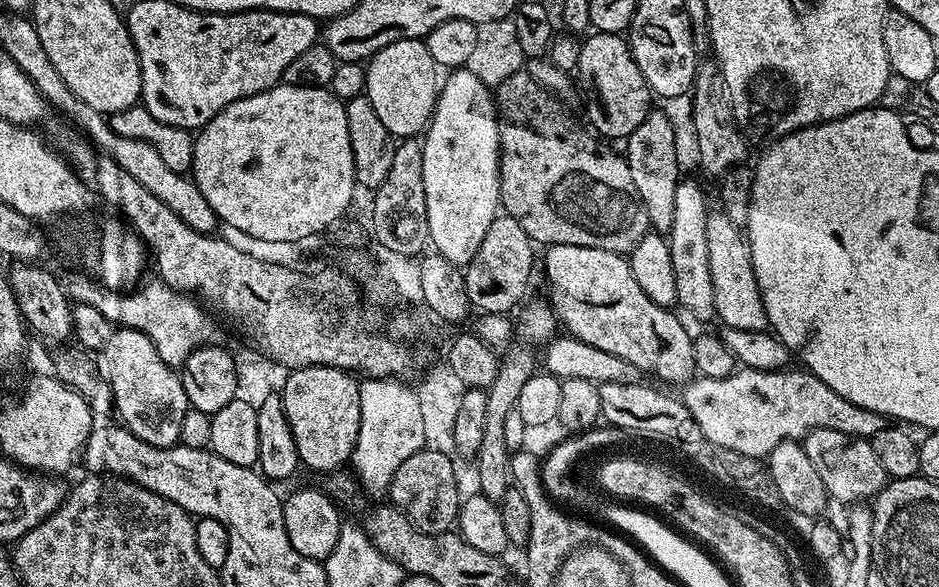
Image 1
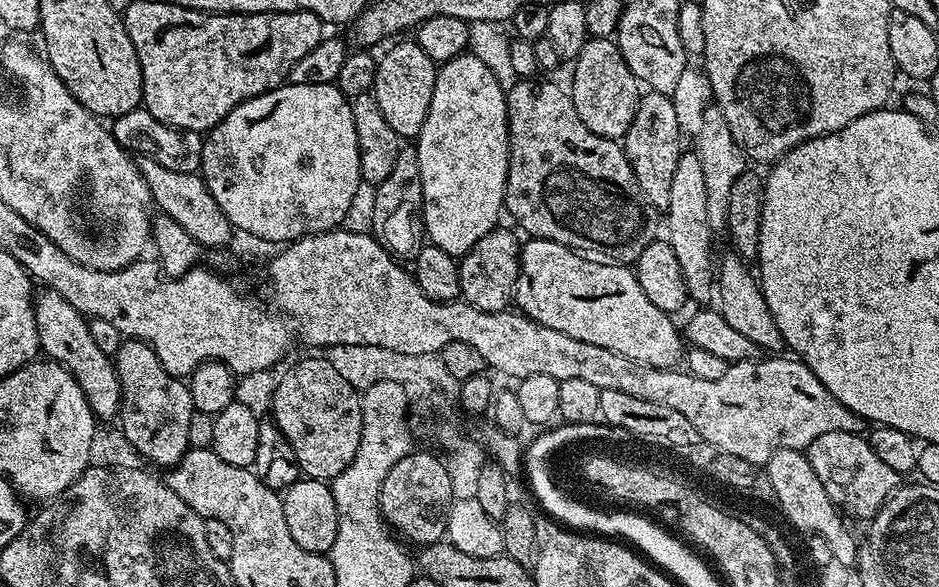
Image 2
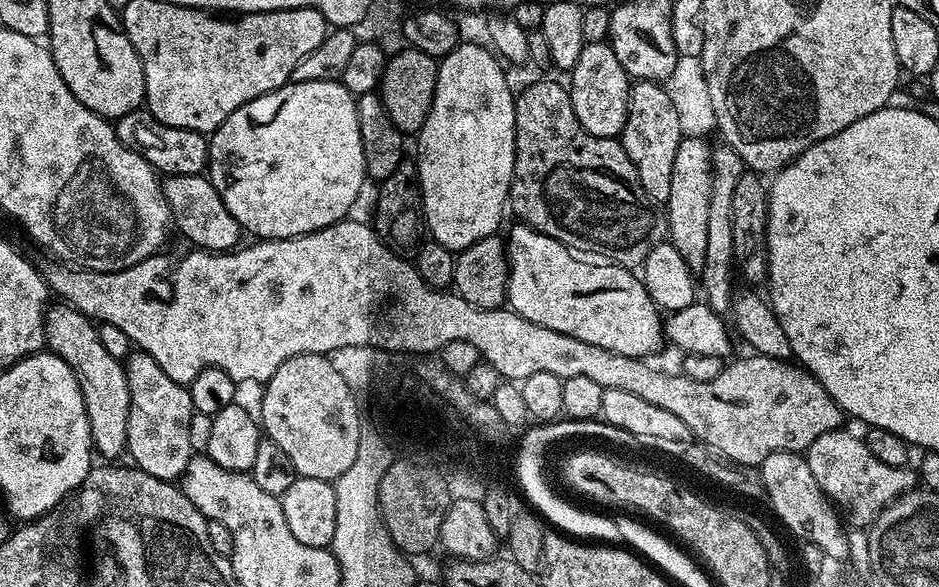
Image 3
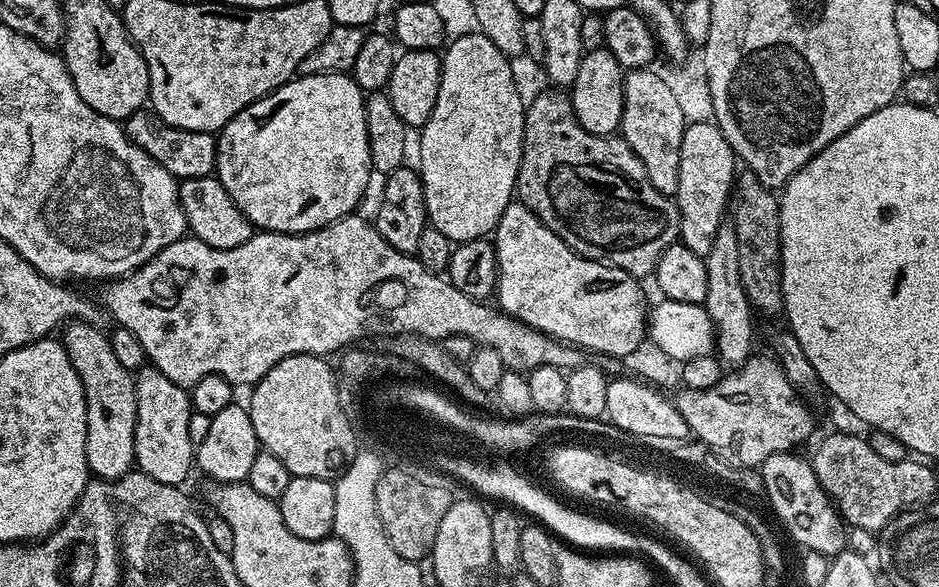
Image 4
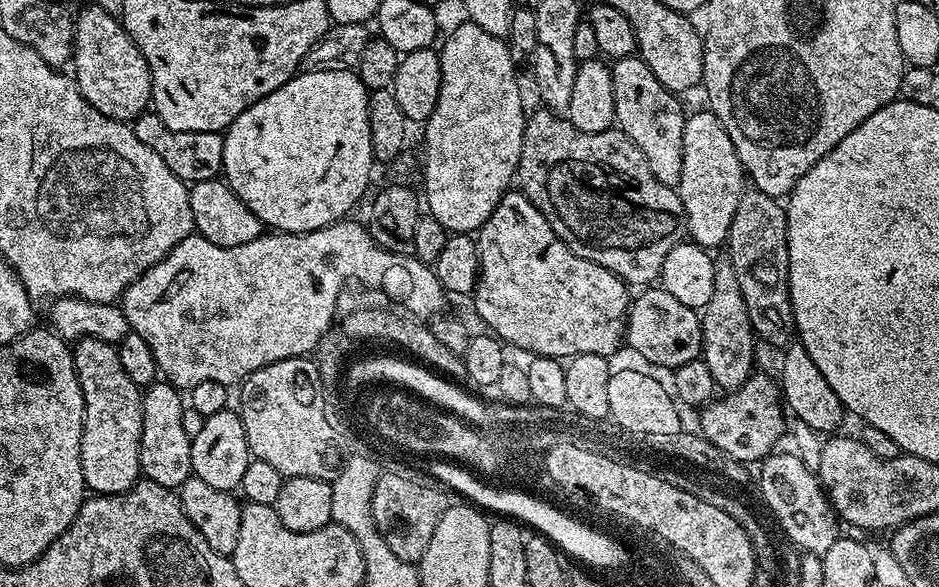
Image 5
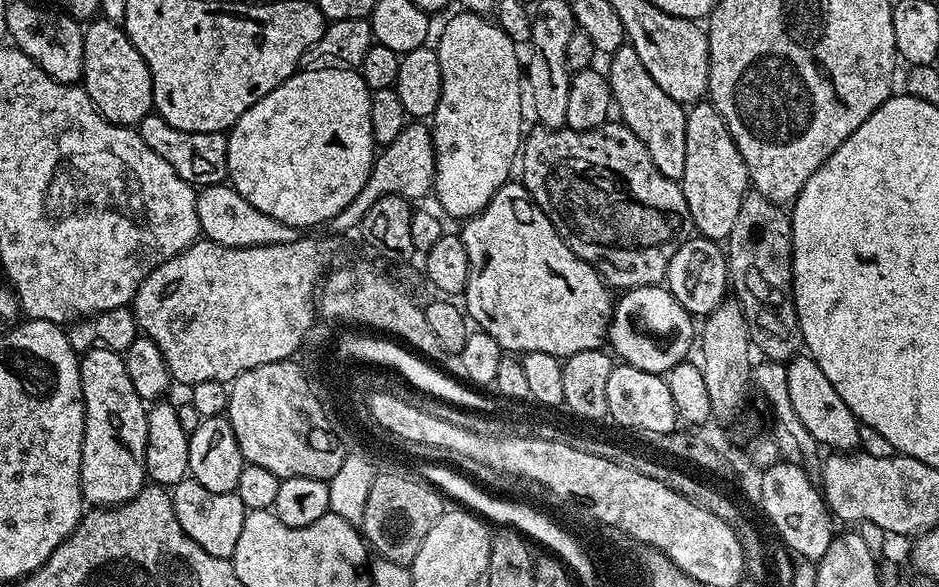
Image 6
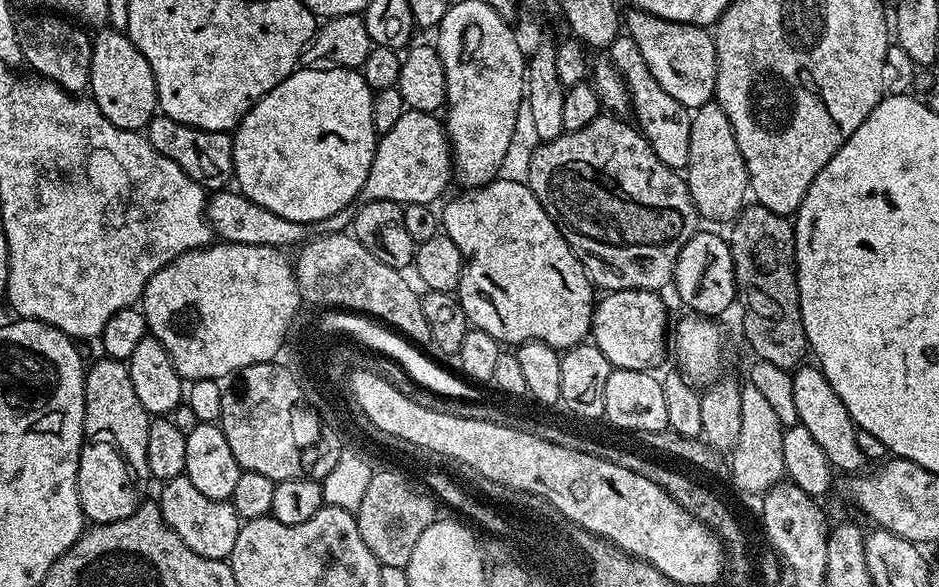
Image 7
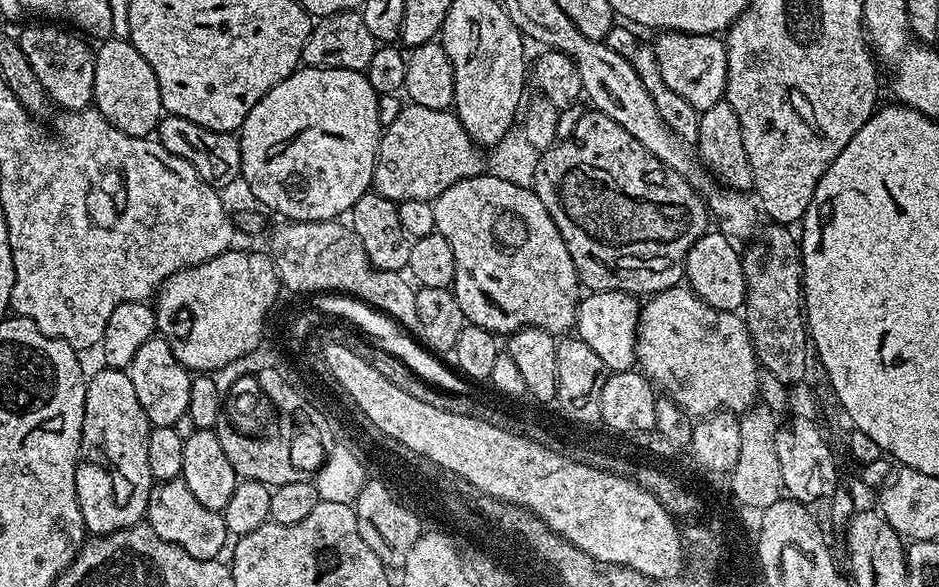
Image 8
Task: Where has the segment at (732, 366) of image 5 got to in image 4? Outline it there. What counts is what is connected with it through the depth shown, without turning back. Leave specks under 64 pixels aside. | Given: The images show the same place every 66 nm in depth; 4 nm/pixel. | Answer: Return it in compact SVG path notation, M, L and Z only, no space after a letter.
M725 222L720 225L718 234L714 234L714 246L710 246L710 254L704 257L704 265L706 298L702 306L708 311L708 316L712 320L715 355L721 365L742 365L754 352L752 348L754 309L746 298L746 290L742 286L742 274L738 270L738 234L734 234L732 223Z

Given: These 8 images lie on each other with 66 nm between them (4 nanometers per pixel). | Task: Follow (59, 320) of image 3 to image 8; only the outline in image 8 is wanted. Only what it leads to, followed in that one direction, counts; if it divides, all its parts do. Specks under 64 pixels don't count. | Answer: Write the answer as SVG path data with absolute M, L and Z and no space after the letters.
M107 366L101 372L96 372L87 377L86 387L84 390L84 417L82 418L82 438L80 439L81 461L76 465L76 497L78 506L82 510L84 527L92 536L105 536L111 532L117 532L123 528L129 528L135 524L141 523L145 519L148 511L148 499L154 487L154 481L150 474L150 462L146 462L146 446L148 445L148 433L150 425L142 406L138 402L138 394L134 394L134 382L130 382L127 371L115 366Z

